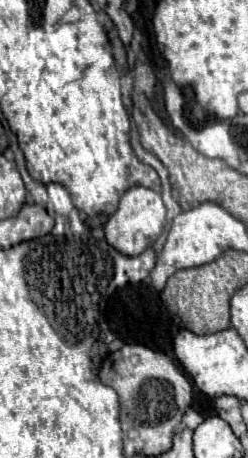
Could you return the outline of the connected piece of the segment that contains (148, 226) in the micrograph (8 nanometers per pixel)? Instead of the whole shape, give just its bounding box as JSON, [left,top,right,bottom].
[105,187,165,255]

